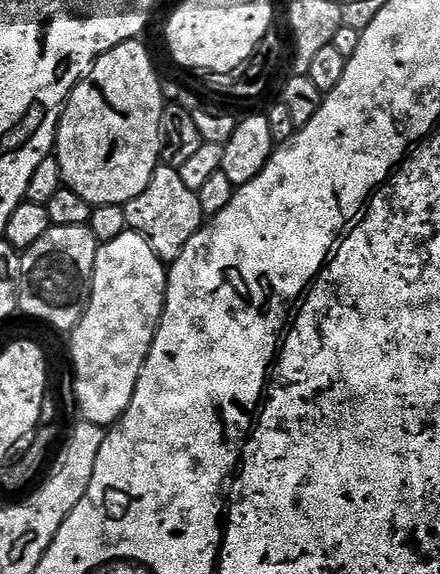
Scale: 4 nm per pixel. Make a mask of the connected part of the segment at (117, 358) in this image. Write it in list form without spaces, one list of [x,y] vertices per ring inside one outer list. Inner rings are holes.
[[[128,230],[99,247],[94,275],[98,296],[93,296],[90,316],[76,329],[74,339],[76,374],[82,376],[78,402],[89,423],[113,426],[128,410],[154,335],[164,319],[167,283],[167,265],[139,232]]]

